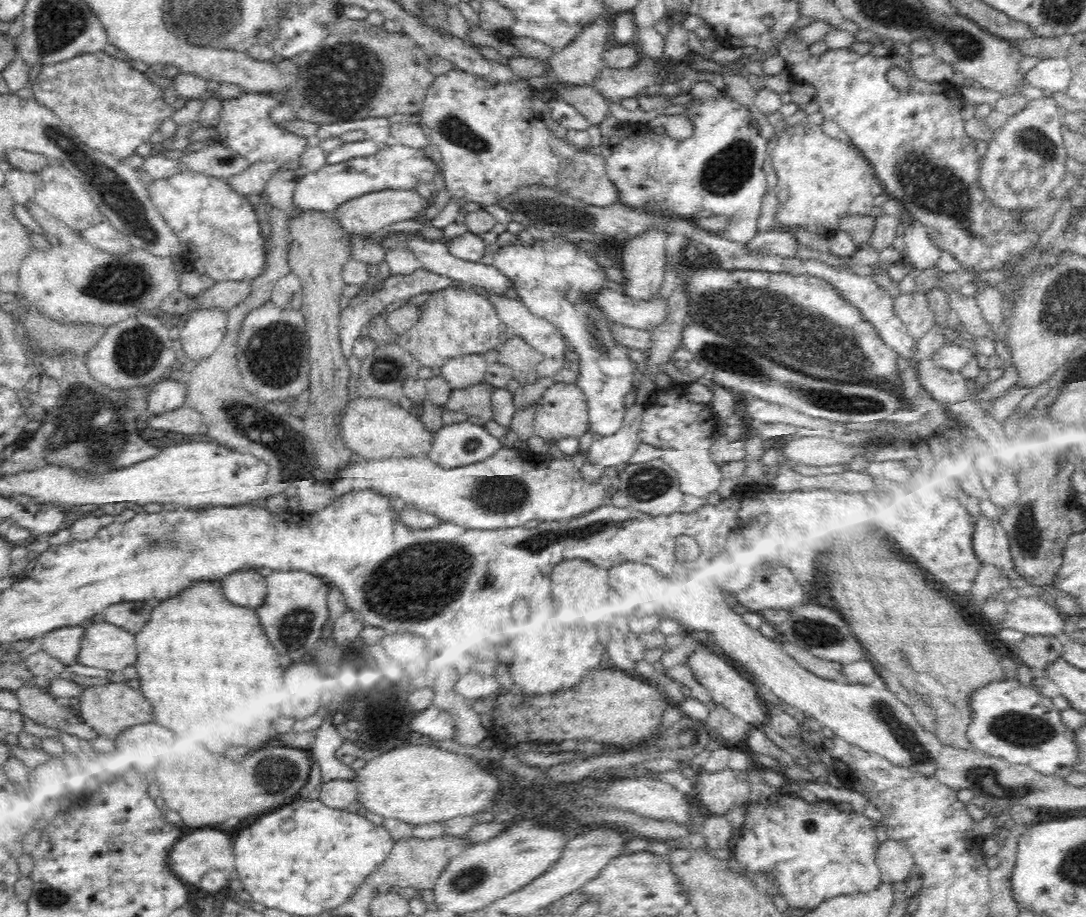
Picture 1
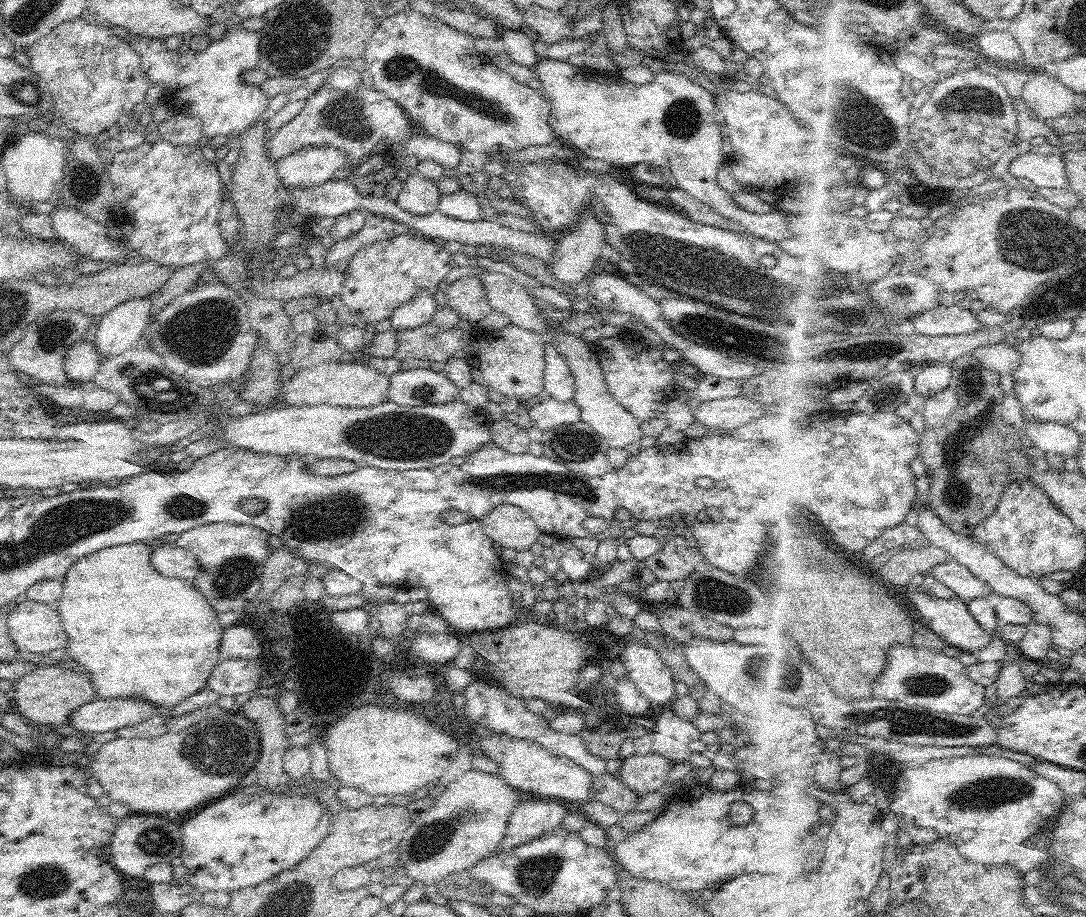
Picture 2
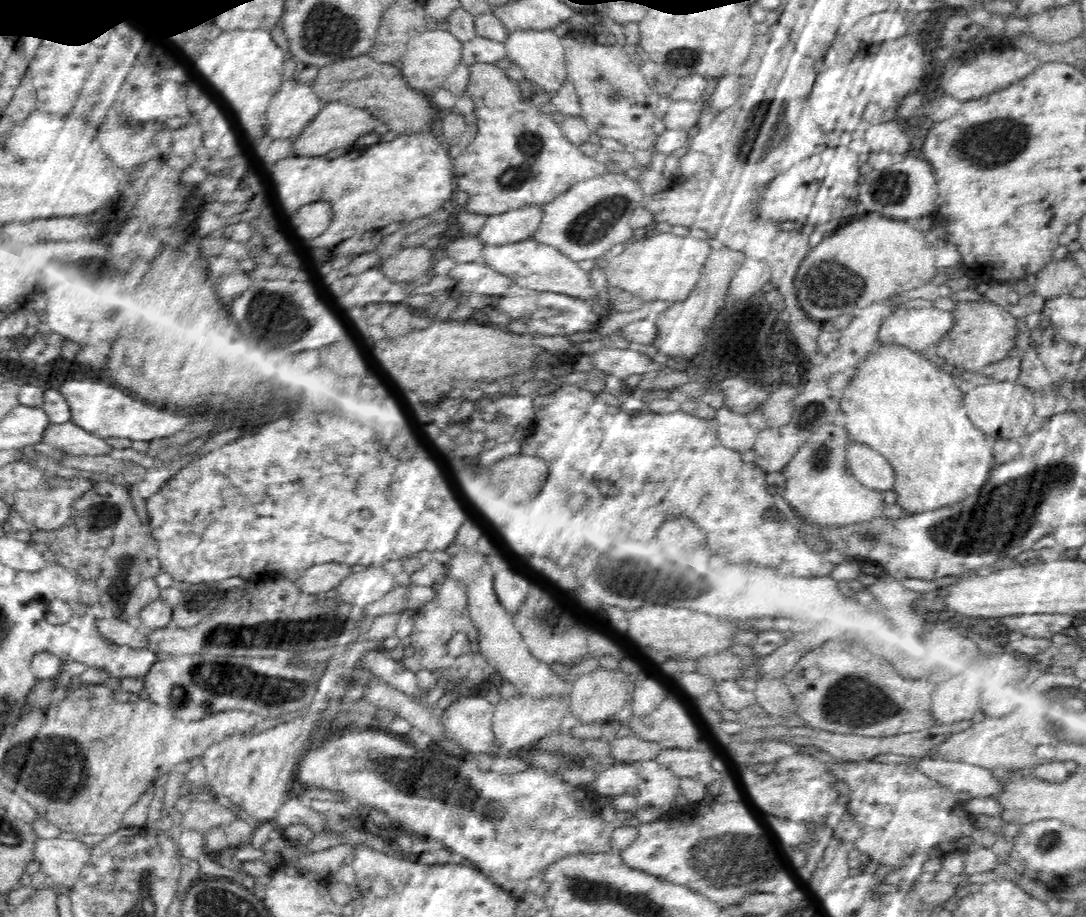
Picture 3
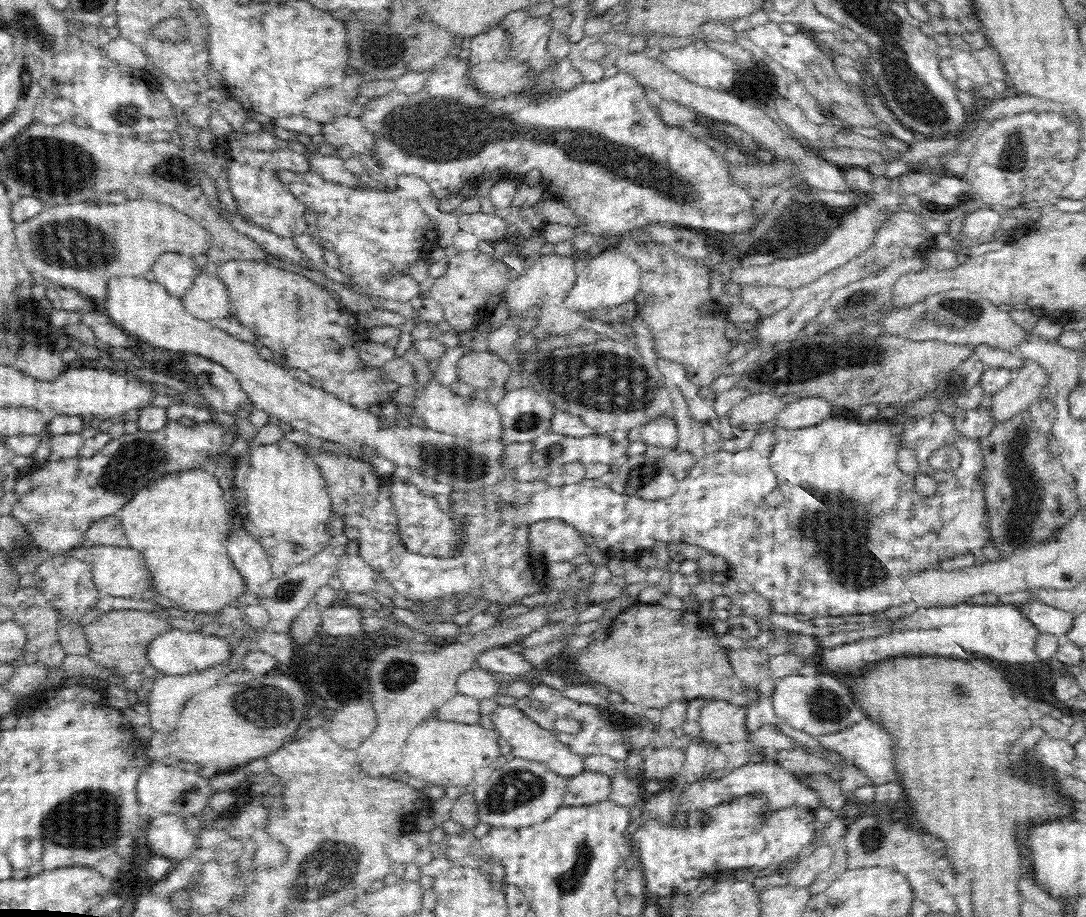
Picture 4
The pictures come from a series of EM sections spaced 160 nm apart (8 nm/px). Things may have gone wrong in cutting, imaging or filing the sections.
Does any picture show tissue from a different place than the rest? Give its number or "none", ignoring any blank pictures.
none

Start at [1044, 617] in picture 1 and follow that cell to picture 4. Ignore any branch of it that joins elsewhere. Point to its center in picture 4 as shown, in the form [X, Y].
[1051, 620]

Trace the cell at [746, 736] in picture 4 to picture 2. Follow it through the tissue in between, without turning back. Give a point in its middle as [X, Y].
[645, 668]

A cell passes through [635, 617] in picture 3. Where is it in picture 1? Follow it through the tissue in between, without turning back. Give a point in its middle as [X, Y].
[370, 428]

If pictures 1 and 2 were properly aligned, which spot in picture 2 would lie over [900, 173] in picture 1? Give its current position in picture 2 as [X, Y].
[846, 126]

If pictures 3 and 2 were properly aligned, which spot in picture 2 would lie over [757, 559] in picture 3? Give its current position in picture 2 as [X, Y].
[264, 461]

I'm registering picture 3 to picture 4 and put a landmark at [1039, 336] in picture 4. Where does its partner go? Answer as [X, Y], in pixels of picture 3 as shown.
[113, 668]

